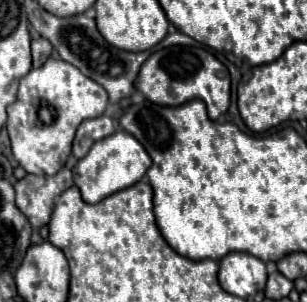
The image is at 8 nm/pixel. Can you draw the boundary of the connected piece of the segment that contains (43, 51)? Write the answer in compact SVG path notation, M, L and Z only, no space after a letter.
M42 37L36 39L36 41L32 41L32 65L34 67L40 67L50 57L50 53L52 53L50 41L46 41Z

